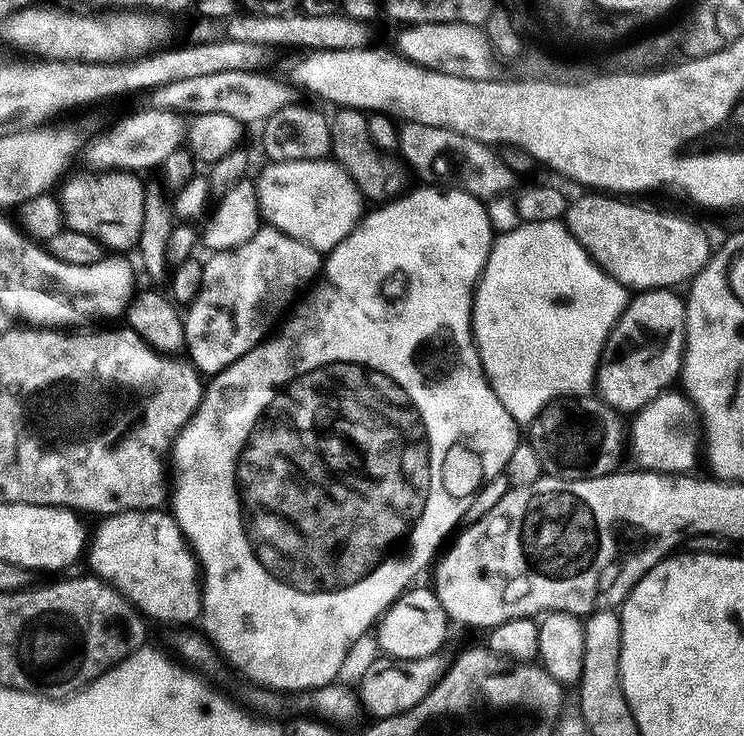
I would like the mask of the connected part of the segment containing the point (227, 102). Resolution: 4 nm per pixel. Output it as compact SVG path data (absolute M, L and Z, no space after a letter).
M230 70L202 74L202 78L182 78L178 82L163 85L155 93L157 96L154 104L158 108L170 108L184 114L189 114L188 112L192 112L191 114L202 112L230 114L230 118L238 118L240 124L260 126L265 120L278 114L278 110L286 110L297 99L297 89L287 79L286 81L275 80L266 73L267 71L264 70L259 72Z

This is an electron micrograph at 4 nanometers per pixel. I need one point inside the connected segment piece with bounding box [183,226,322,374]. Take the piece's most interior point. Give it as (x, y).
(244, 290)

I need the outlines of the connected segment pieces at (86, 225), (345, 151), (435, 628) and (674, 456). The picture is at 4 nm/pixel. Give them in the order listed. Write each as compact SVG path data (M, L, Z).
M84 170L81 176L71 176L63 181L64 189L58 193L60 215L66 227L92 236L108 250L135 249L142 234L145 181L140 181L137 173L123 170Z
M340 108L337 113L337 116L335 117L333 115L330 120L332 125L331 159L335 160L348 173L348 176L356 184L356 187L360 189L360 195L365 201L376 200L372 202L389 202L397 199L405 191L404 183L407 182L408 176L410 177L409 169L402 166L401 161L395 155L392 157L392 154L389 154L372 139L372 135L368 129L368 116L361 109Z
M409 587L394 601L387 612L380 617L376 634L380 652L397 660L434 656L441 651L448 636L450 621L442 602L438 602L431 587Z
M669 390L654 398L639 412L630 424L630 448L636 451L636 460L644 470L668 470L676 474L693 471L696 460L696 432L692 423L697 423L697 415L691 401L680 390Z

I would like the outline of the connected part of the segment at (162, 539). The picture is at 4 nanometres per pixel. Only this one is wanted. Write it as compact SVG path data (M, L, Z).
M167 511L115 512L99 523L86 548L91 575L110 582L147 619L149 616L164 624L176 624L172 626L188 626L191 620L201 619L198 564L175 519Z

